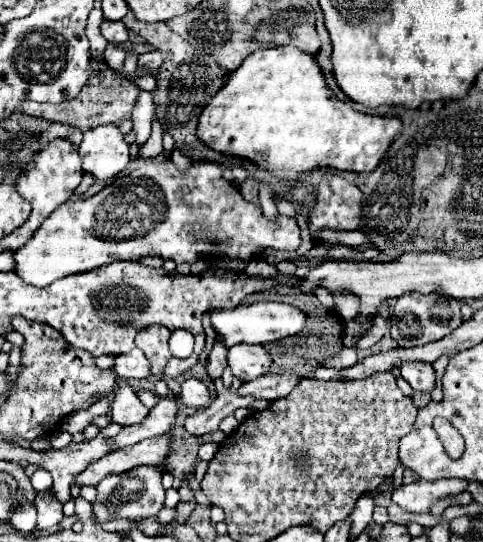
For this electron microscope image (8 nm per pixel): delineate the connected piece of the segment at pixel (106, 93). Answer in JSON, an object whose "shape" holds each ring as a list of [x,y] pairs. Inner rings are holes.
{"shape":[[[92,61],[92,69],[94,69],[94,73],[92,73],[90,83],[80,91],[80,95],[74,101],[68,101],[66,107],[64,105],[48,105],[48,103],[24,101],[24,105],[20,107],[20,111],[24,111],[26,115],[32,115],[32,117],[66,123],[66,125],[72,125],[72,127],[78,127],[78,129],[84,129],[84,131],[88,127],[98,127],[98,125],[104,125],[104,123],[118,123],[126,115],[130,117],[140,89],[136,85],[132,85],[130,81],[122,79],[106,63]]]}

